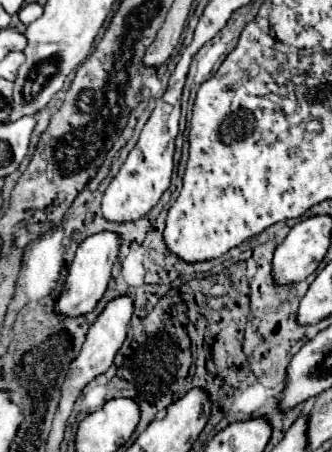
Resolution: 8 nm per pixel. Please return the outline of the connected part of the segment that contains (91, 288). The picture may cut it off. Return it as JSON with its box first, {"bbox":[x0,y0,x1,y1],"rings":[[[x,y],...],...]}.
{"bbox":[55,231,121,317],"rings":[[[109,231],[91,235],[79,245],[79,249],[75,253],[75,259],[73,259],[73,263],[69,267],[69,275],[67,275],[65,287],[63,287],[57,303],[55,303],[55,313],[57,315],[79,317],[79,315],[87,315],[87,313],[91,313],[95,309],[95,305],[103,297],[103,293],[107,289],[107,283],[111,279],[111,267],[115,263],[119,245],[121,245],[119,235],[109,233]]]}

